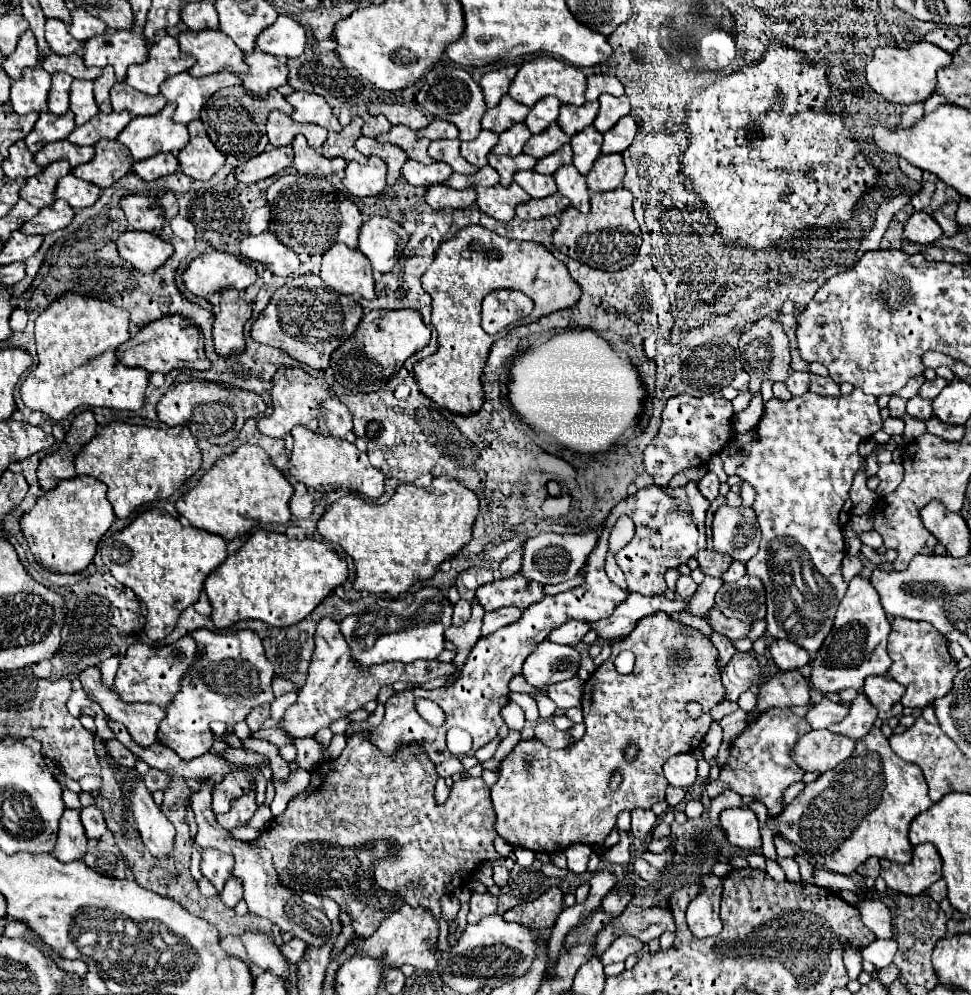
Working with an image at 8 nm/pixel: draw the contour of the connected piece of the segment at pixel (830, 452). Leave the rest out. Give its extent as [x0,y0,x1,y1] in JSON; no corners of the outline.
[737,388,881,656]

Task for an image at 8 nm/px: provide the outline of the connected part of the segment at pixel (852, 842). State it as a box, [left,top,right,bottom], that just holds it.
[785,728,933,874]

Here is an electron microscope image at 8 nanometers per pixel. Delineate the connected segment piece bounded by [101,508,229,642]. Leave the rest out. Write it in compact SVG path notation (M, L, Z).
M151 508L137 516L125 530L115 532L101 546L103 564L117 582L131 588L147 608L145 634L159 642L173 632L179 614L199 600L205 578L225 562L227 542L205 530L185 526L169 512Z

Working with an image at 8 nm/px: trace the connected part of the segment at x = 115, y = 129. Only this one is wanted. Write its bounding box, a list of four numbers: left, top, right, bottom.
[69,112,131,146]

